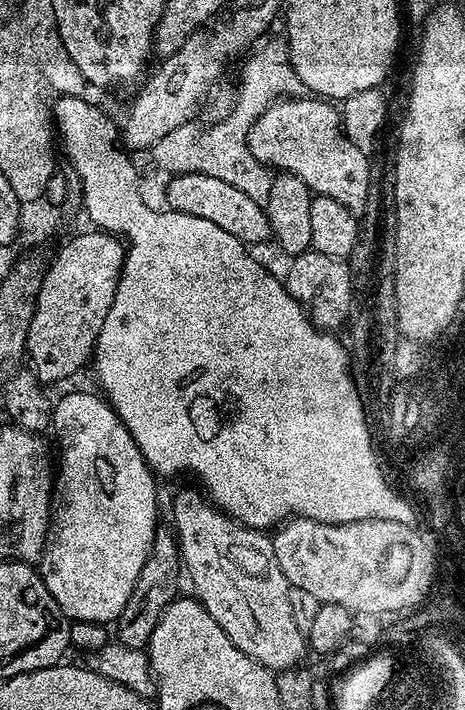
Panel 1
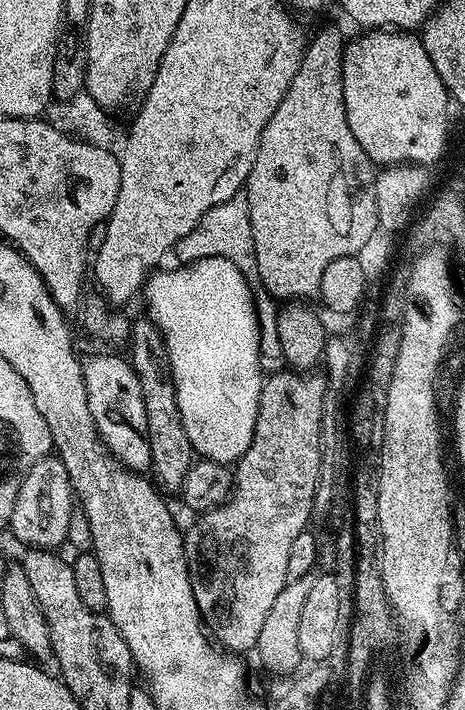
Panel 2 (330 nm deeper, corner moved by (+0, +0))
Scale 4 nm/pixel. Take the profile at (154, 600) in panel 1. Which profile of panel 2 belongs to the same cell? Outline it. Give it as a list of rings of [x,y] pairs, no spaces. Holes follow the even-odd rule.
[[[143,319],[137,324],[133,323],[130,328],[130,345],[132,344],[130,363],[140,379],[142,402],[146,402],[146,426],[152,459],[150,472],[155,483],[165,493],[179,493],[183,489],[186,474],[193,466],[194,449],[190,438],[186,438],[186,430],[182,426],[176,387],[172,381],[172,373],[168,370],[168,361],[164,351],[164,338],[151,319]]]

